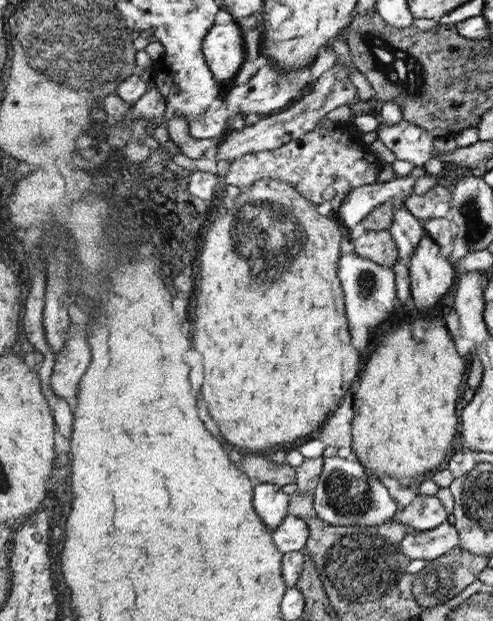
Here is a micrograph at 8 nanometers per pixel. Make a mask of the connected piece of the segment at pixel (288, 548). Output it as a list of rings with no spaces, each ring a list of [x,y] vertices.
[[[288,514],[283,522],[273,529],[273,538],[279,549],[286,553],[303,550],[309,540],[307,521]]]

